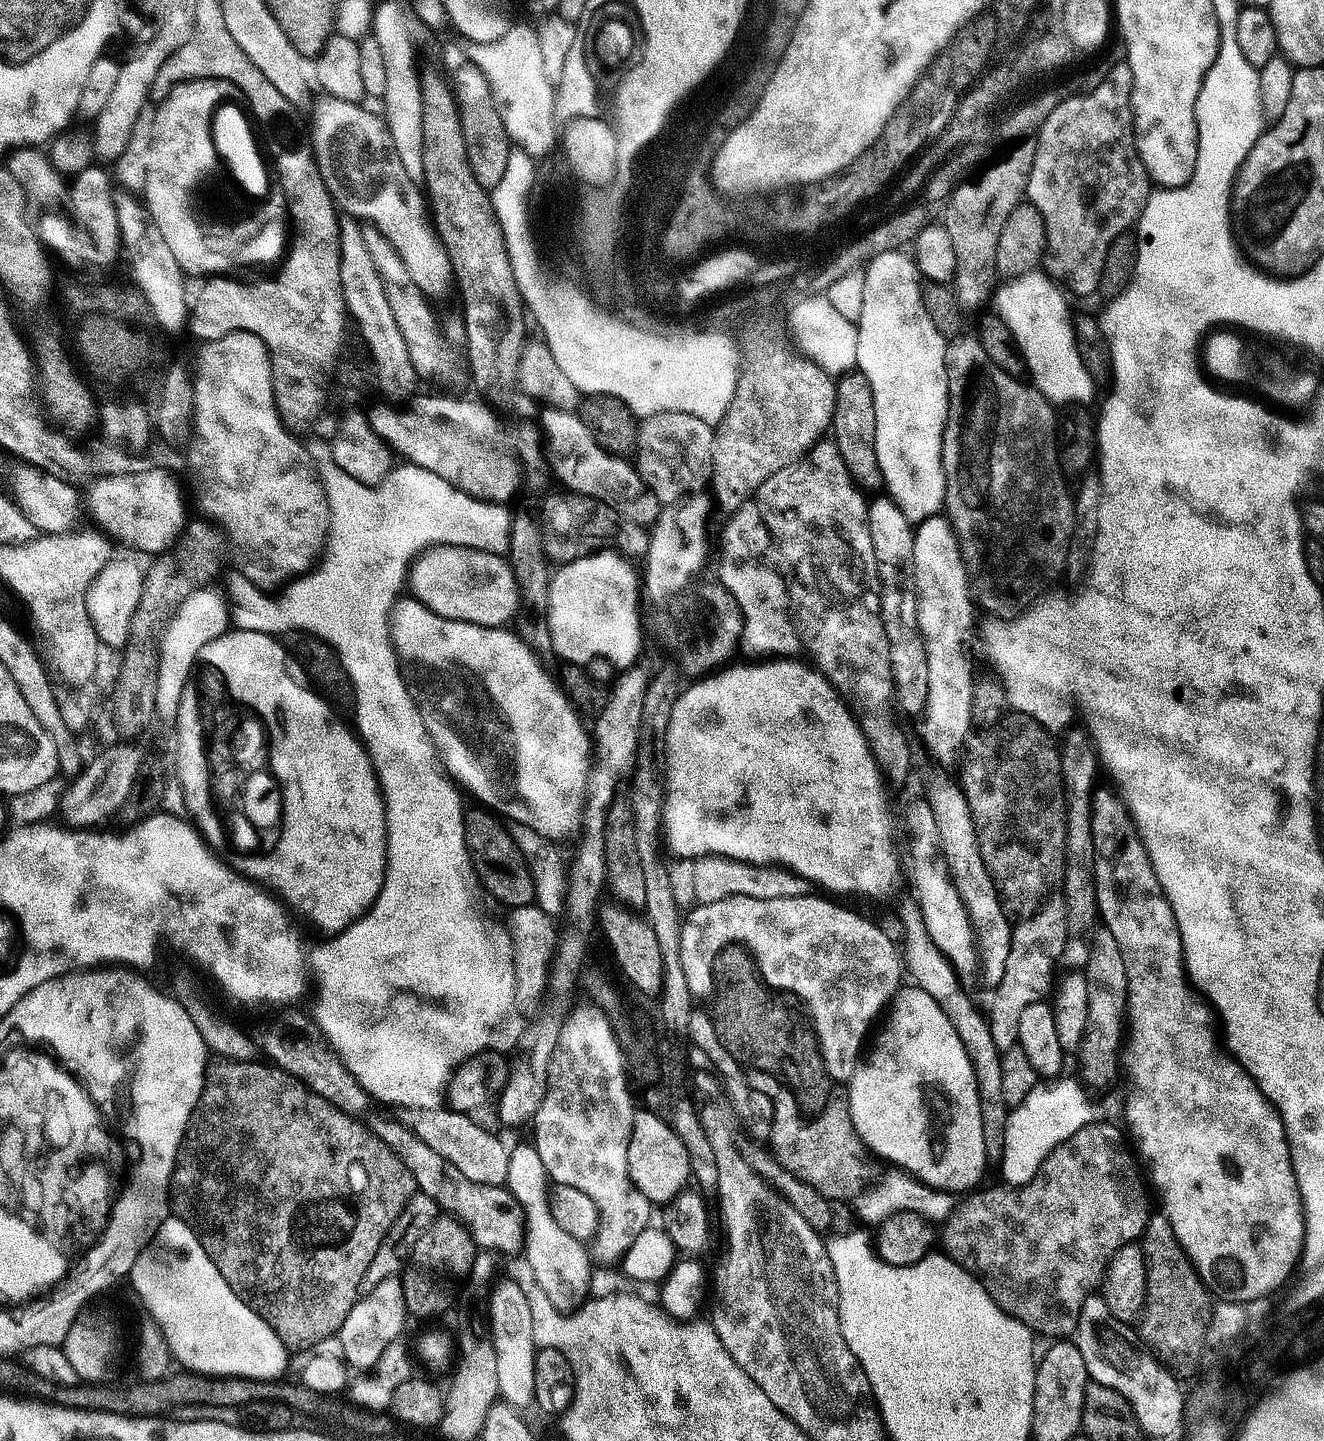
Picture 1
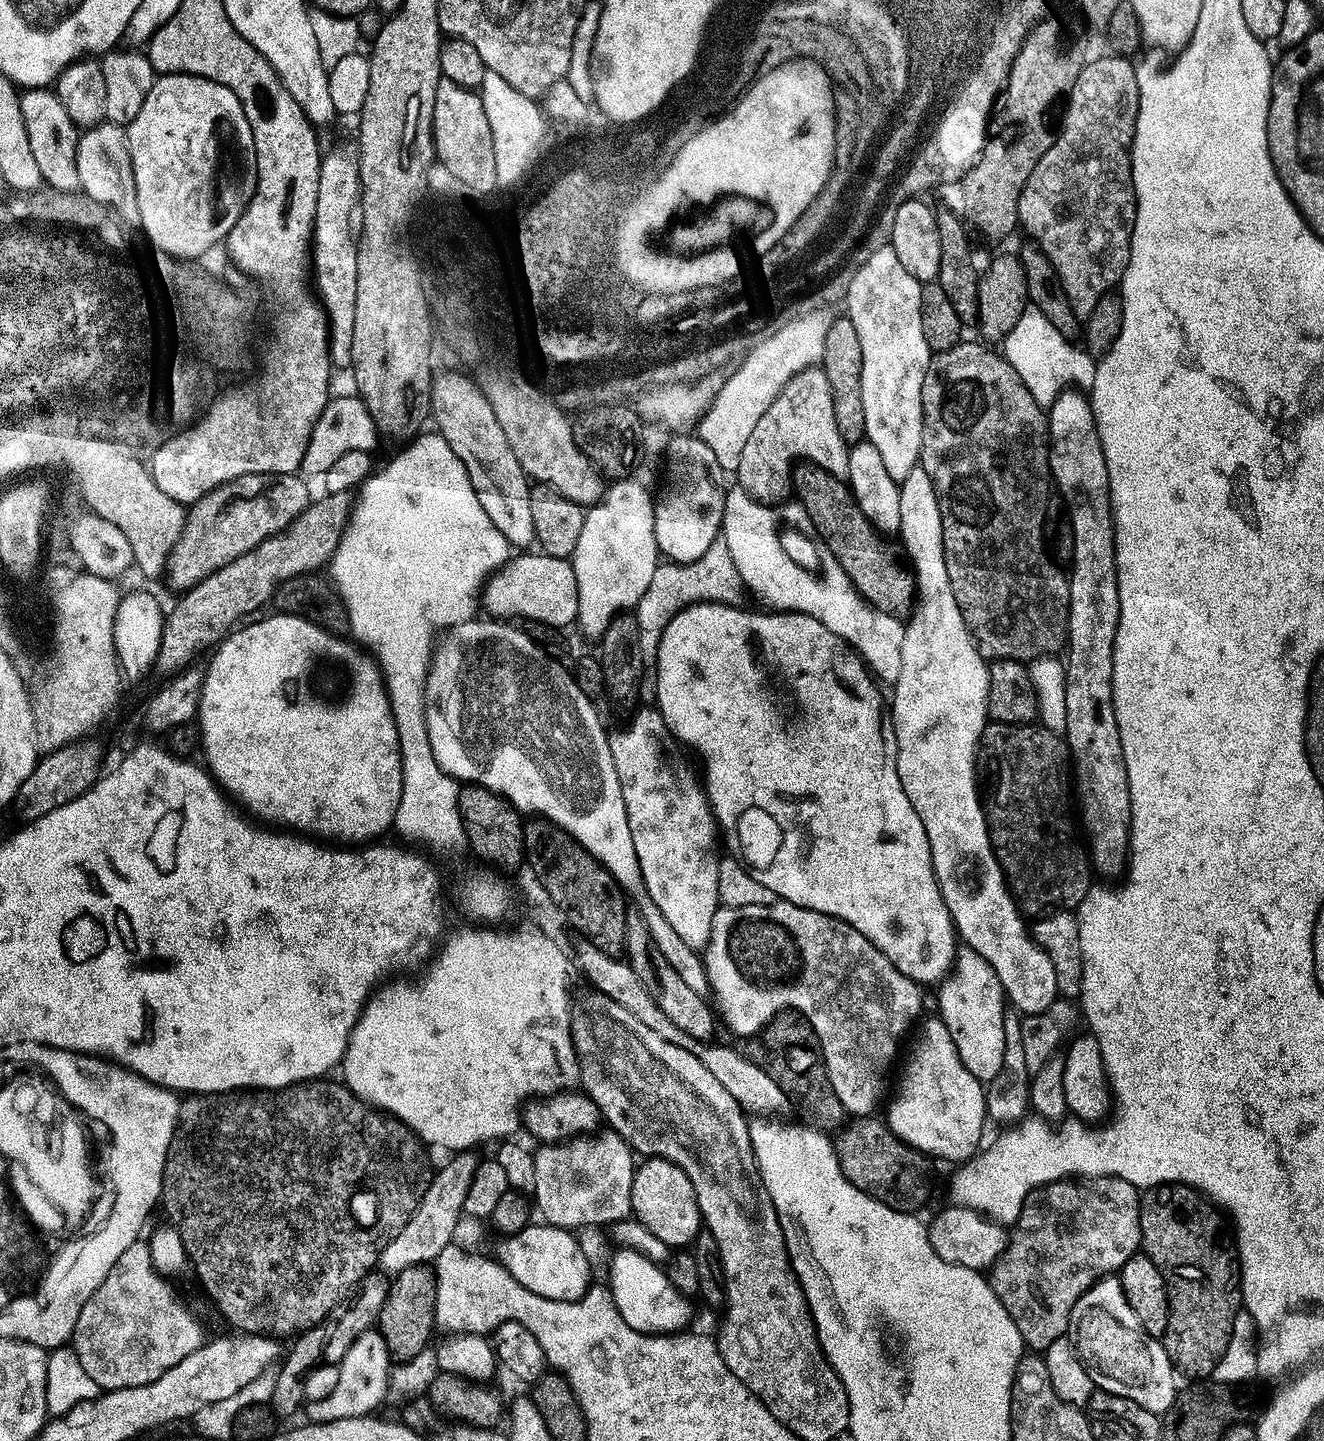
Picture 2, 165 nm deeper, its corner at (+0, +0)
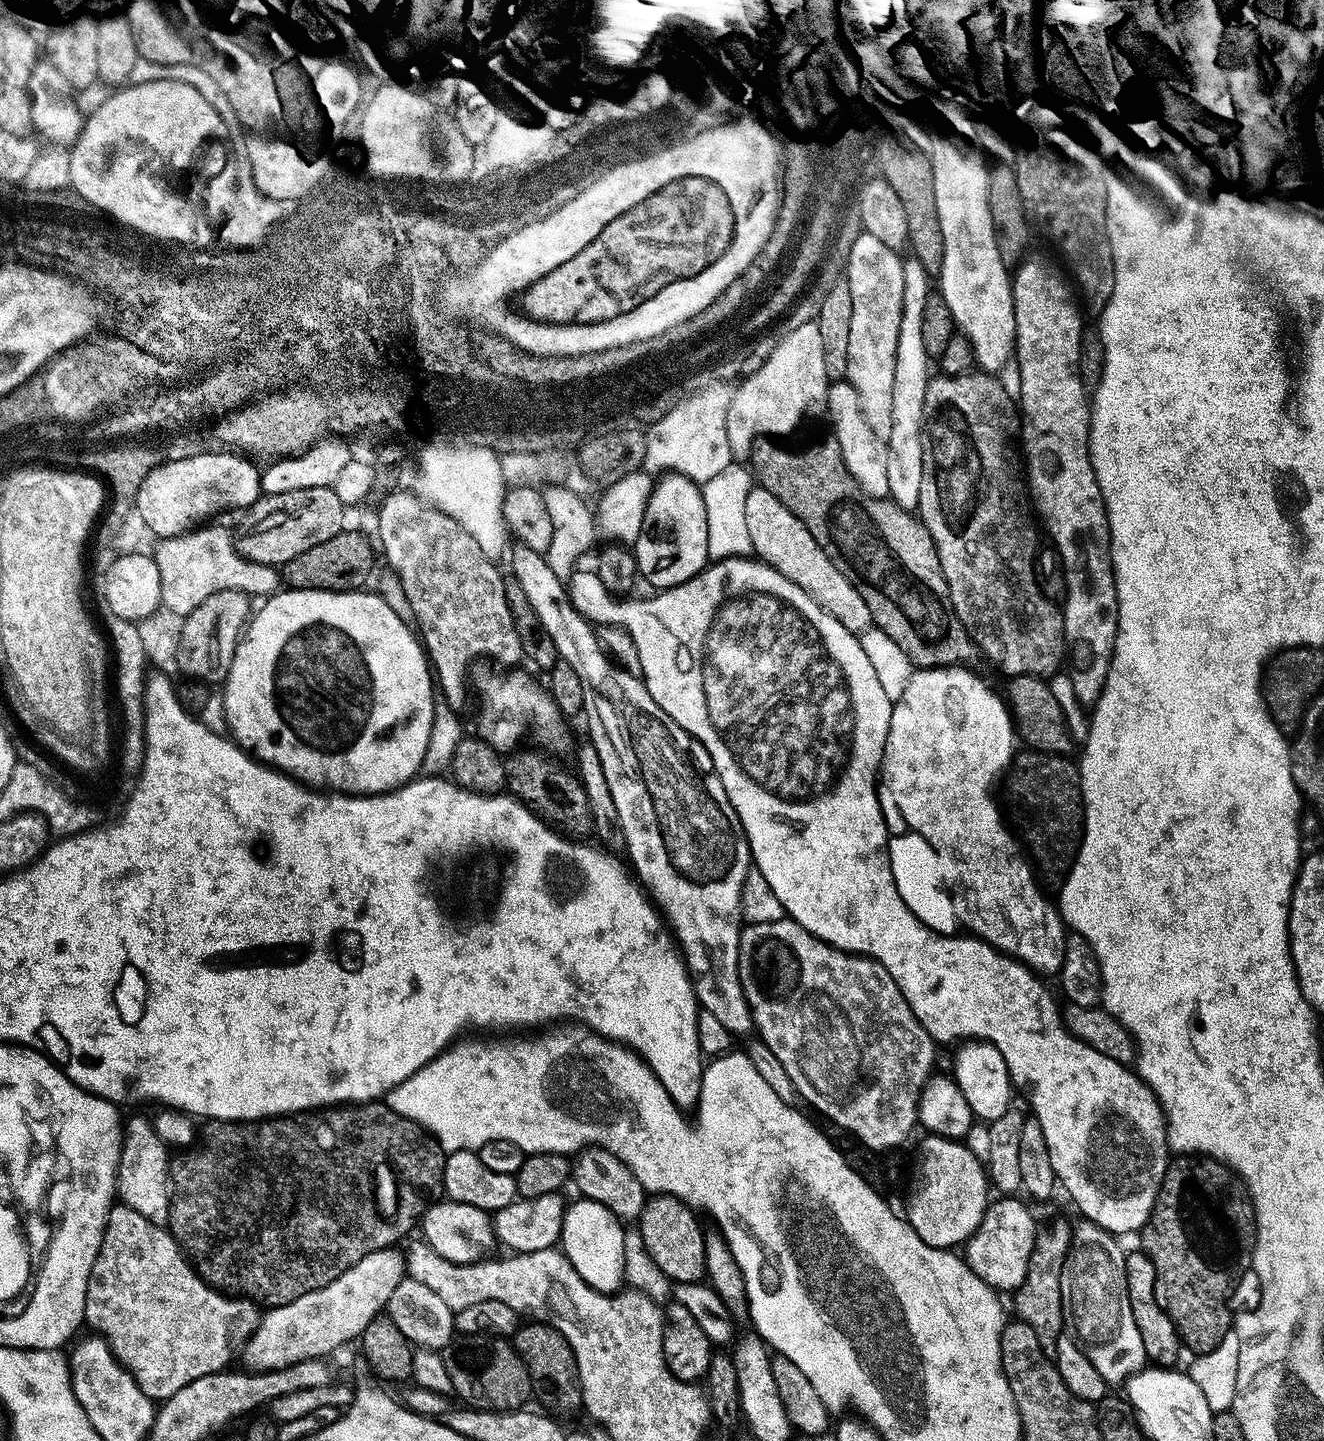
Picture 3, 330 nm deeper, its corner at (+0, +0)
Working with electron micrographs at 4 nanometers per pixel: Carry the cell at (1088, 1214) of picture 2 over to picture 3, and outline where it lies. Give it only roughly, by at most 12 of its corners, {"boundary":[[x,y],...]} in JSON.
{"boundary":[[1073,1225],[1039,1229],[1025,1284],[1014,1293],[1019,1323],[1042,1351],[1066,1332],[1062,1270]]}

